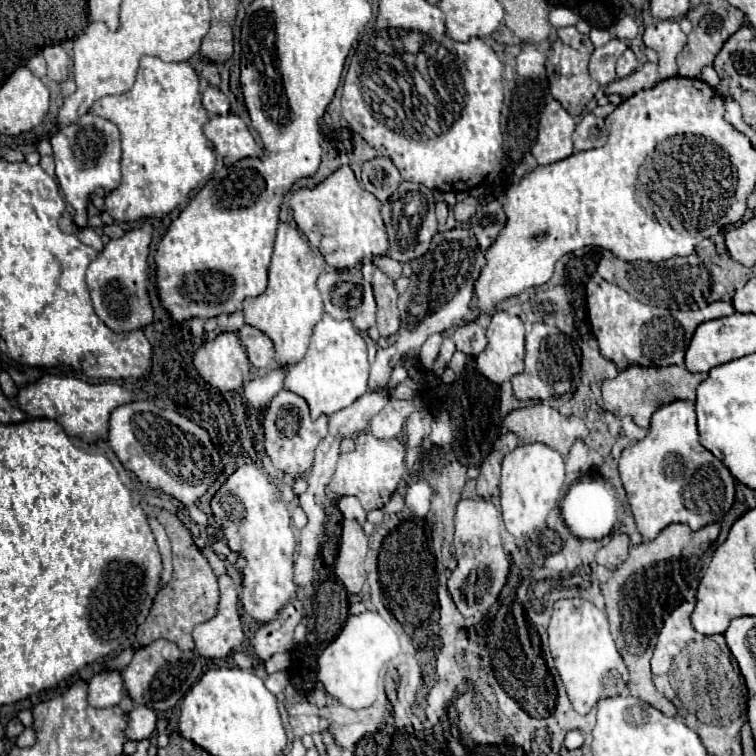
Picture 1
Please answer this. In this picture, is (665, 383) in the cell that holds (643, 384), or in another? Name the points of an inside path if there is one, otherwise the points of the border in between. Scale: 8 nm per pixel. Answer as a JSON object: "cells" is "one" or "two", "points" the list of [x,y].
{"cells":"one","points":[[641,377],[650,379]]}

